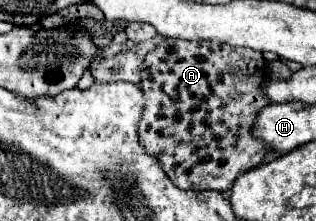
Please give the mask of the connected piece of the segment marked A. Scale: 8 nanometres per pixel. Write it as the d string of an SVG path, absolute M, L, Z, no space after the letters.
M166 39L146 55L140 83L146 93L146 107L140 121L140 135L144 135L148 151L160 159L166 175L178 189L226 191L240 173L262 163L268 151L248 135L248 127L252 127L252 115L268 105L256 95L256 87L264 79L268 79L268 65L262 59L262 53L246 47Z

